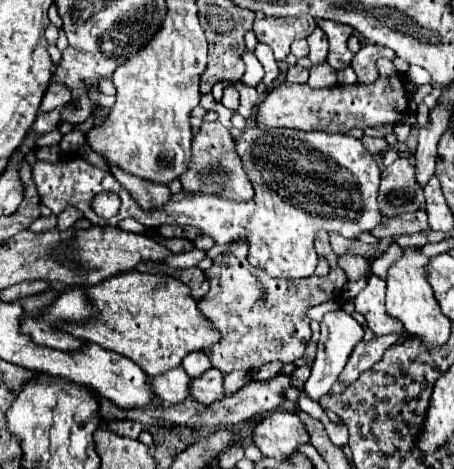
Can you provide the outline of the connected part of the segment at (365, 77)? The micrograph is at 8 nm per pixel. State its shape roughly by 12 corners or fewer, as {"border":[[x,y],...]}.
{"border":[[364,45],[352,61],[358,83],[378,79],[376,61],[396,55],[378,45]]}

